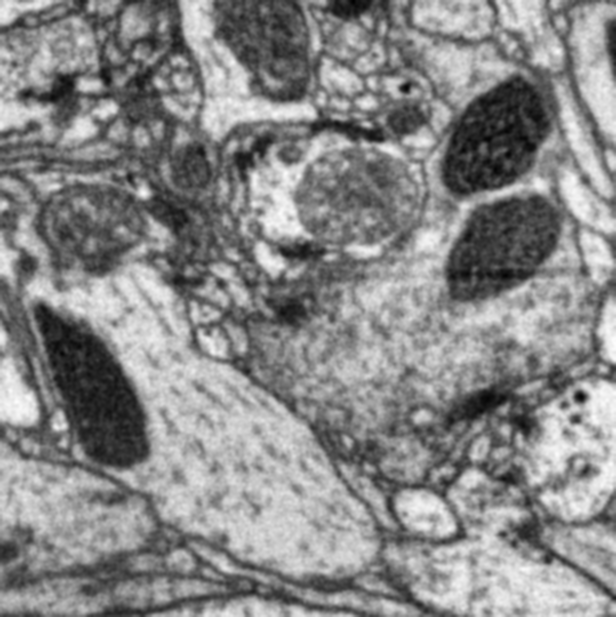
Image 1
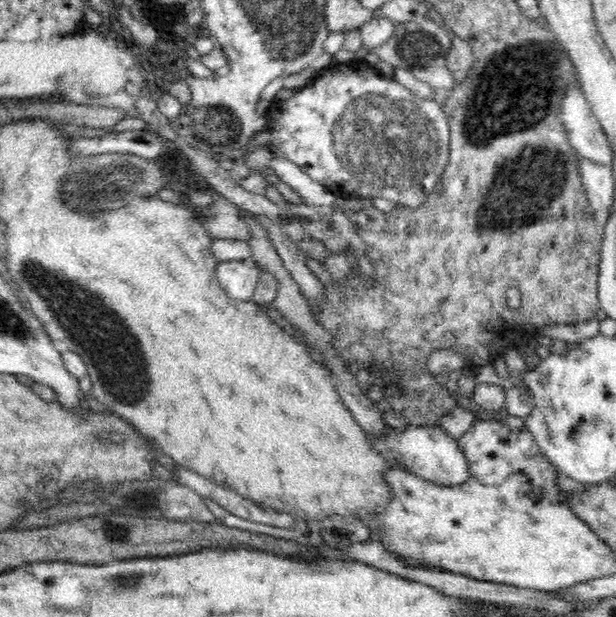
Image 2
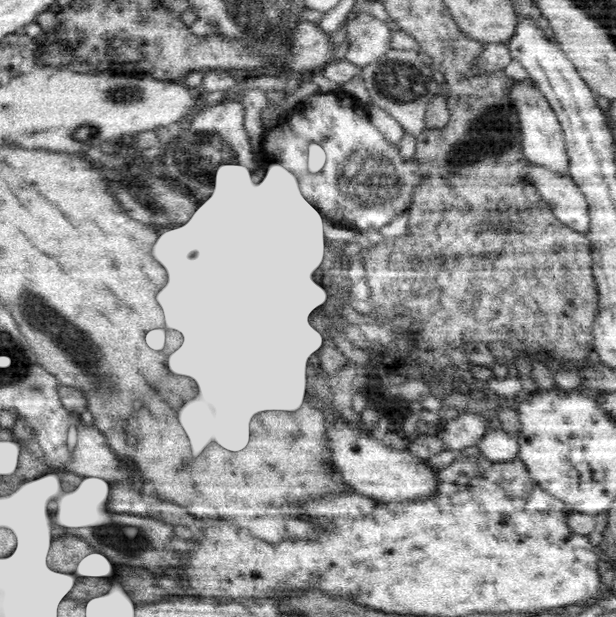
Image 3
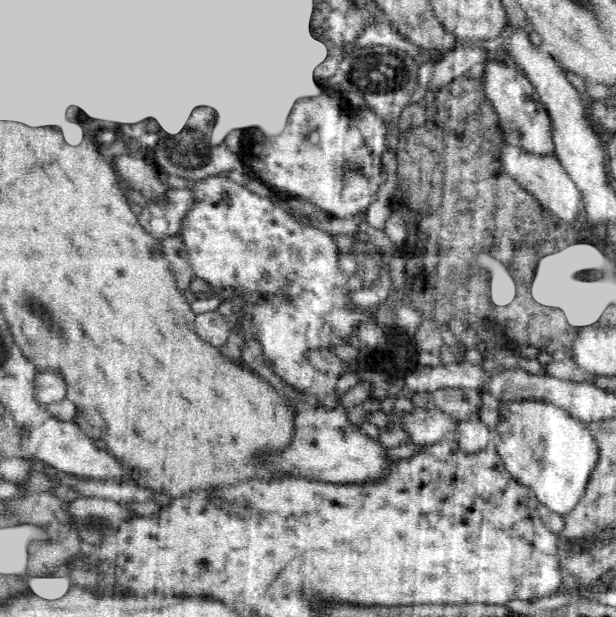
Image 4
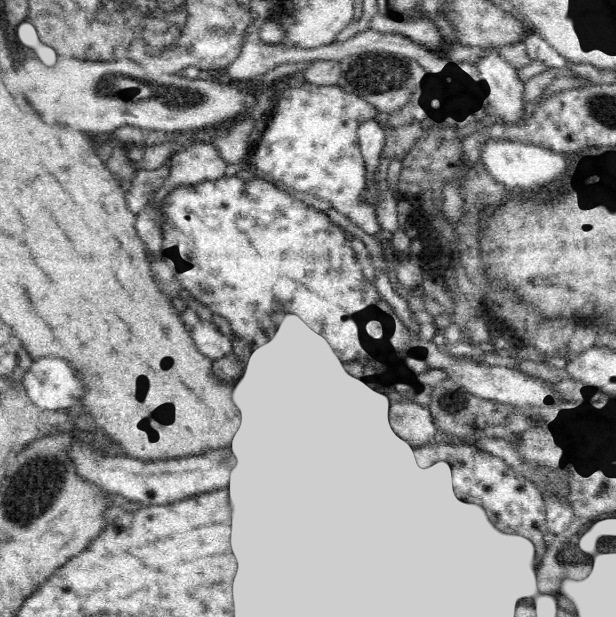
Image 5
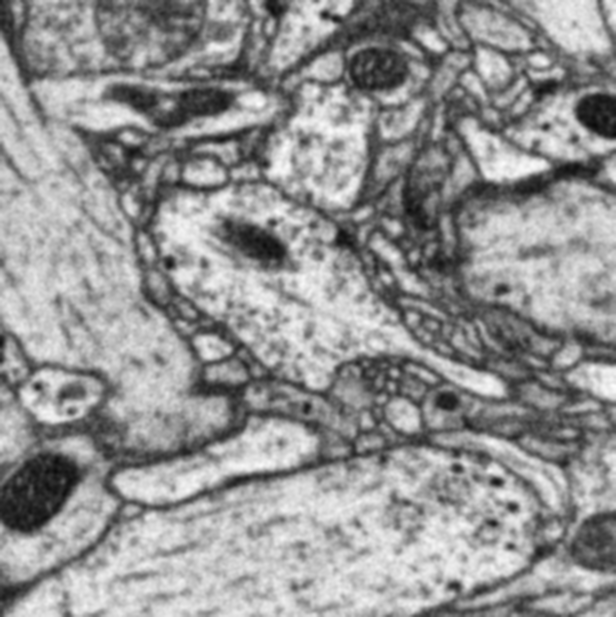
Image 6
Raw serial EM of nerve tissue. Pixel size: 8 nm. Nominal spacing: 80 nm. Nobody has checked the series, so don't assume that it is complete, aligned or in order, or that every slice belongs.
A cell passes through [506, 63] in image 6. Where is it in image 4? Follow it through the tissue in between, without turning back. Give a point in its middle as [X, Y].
[526, 124]

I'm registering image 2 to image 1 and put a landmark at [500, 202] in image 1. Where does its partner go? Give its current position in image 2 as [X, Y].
[520, 147]

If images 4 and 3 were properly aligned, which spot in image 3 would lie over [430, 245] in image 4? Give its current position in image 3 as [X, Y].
[447, 256]

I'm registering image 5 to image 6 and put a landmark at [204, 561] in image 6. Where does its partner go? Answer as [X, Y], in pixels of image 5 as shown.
[210, 556]

